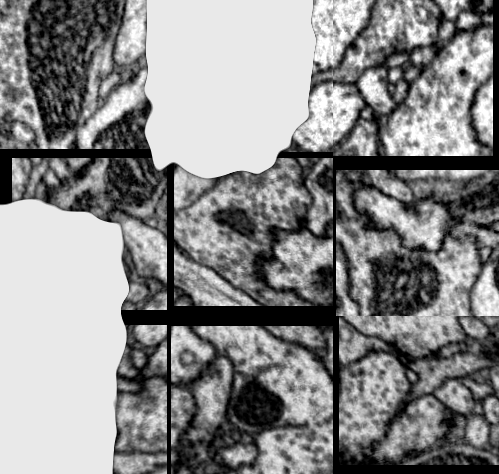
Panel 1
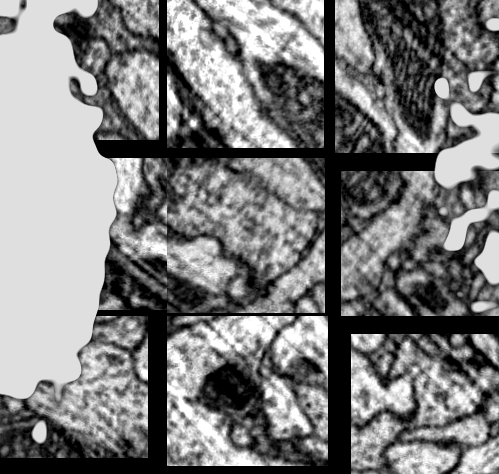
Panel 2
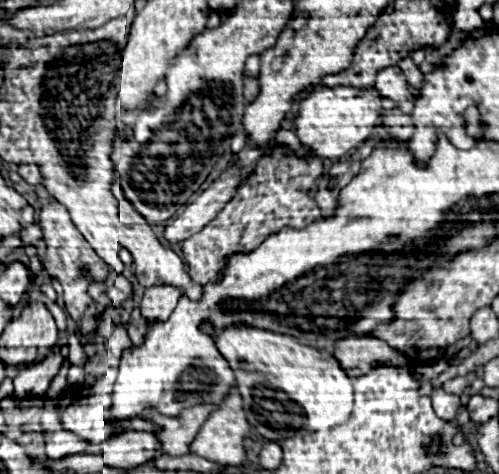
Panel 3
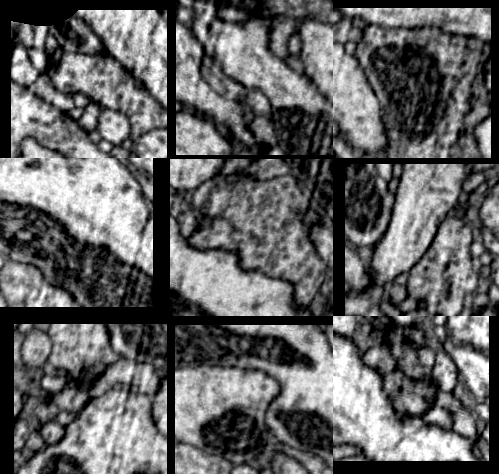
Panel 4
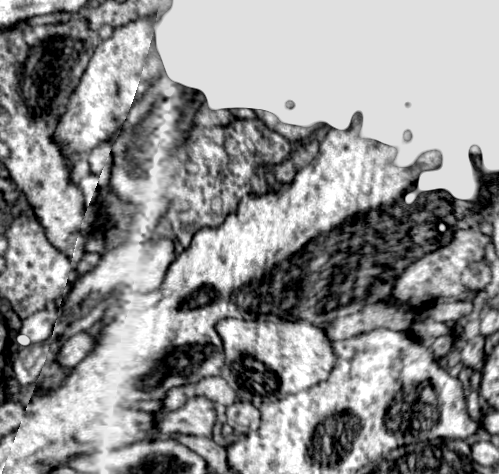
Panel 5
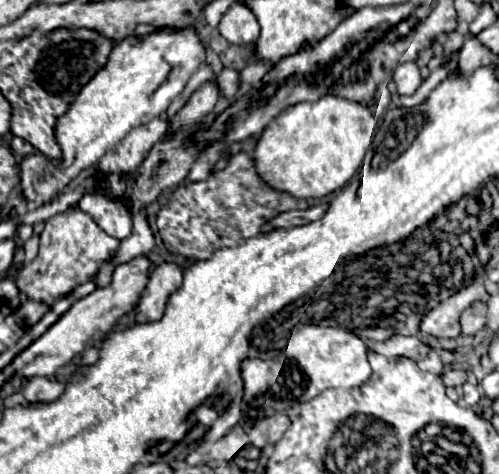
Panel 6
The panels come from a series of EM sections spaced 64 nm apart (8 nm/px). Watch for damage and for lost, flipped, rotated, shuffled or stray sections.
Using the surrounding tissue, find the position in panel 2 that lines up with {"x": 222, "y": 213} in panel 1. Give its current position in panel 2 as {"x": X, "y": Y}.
{"x": 257, "y": 221}

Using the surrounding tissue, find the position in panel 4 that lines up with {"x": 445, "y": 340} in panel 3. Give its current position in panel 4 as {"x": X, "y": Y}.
{"x": 67, "y": 369}

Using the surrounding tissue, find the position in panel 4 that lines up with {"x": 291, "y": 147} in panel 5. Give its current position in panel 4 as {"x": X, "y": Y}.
{"x": 191, "y": 198}

